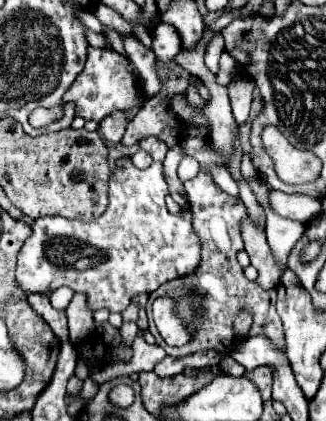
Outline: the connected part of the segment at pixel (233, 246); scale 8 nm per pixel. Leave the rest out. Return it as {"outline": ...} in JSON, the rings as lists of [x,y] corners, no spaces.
{"outline":[[[200,173],[194,179],[184,183],[190,211],[192,211],[192,227],[198,231],[201,241],[201,259],[198,269],[194,273],[188,273],[184,277],[172,279],[166,285],[162,285],[158,291],[150,293],[150,305],[158,297],[170,297],[174,301],[176,311],[184,317],[186,327],[192,331],[192,341],[182,347],[170,347],[162,341],[156,325],[150,319],[150,305],[148,305],[148,321],[150,321],[150,333],[156,337],[156,343],[164,347],[172,357],[186,357],[202,349],[216,349],[222,355],[228,355],[232,351],[234,343],[234,317],[242,313],[244,309],[252,311],[252,327],[250,335],[264,335],[268,337],[278,349],[284,349],[284,333],[282,333],[282,321],[276,310],[277,291],[271,289],[264,291],[256,283],[248,281],[244,277],[242,267],[236,261],[236,253],[244,249],[240,223],[248,215],[244,203],[238,197],[230,197],[224,191],[220,191],[210,175]]]}

